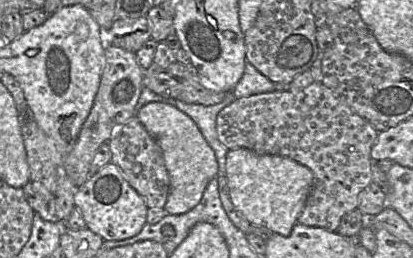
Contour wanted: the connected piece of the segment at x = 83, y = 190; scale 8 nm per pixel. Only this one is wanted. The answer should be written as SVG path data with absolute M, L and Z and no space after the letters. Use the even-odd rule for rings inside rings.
M111 162L79 187L74 196L74 206L82 213L86 228L104 241L121 241L134 237L147 222L148 207L144 199L124 179L120 169Z

